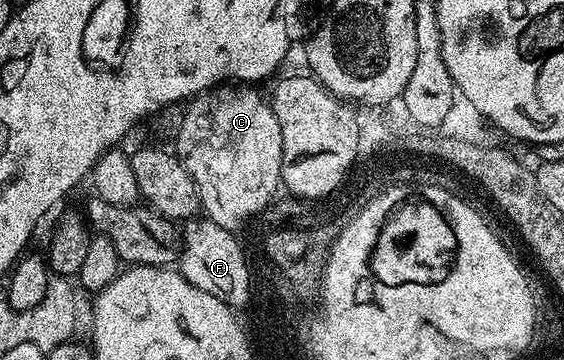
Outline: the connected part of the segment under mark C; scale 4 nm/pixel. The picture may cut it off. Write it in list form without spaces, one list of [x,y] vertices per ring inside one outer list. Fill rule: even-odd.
[[[253,89],[243,90],[246,90],[243,94],[226,98],[223,102],[216,103],[211,110],[205,110],[202,106],[190,106],[183,123],[176,127],[178,161],[184,164],[196,184],[204,214],[206,210],[205,217],[231,232],[237,231],[241,222],[246,222],[249,218],[257,219],[275,201],[282,180],[282,129],[273,114],[271,103],[265,97],[262,99],[260,95],[253,94],[250,91]]]

